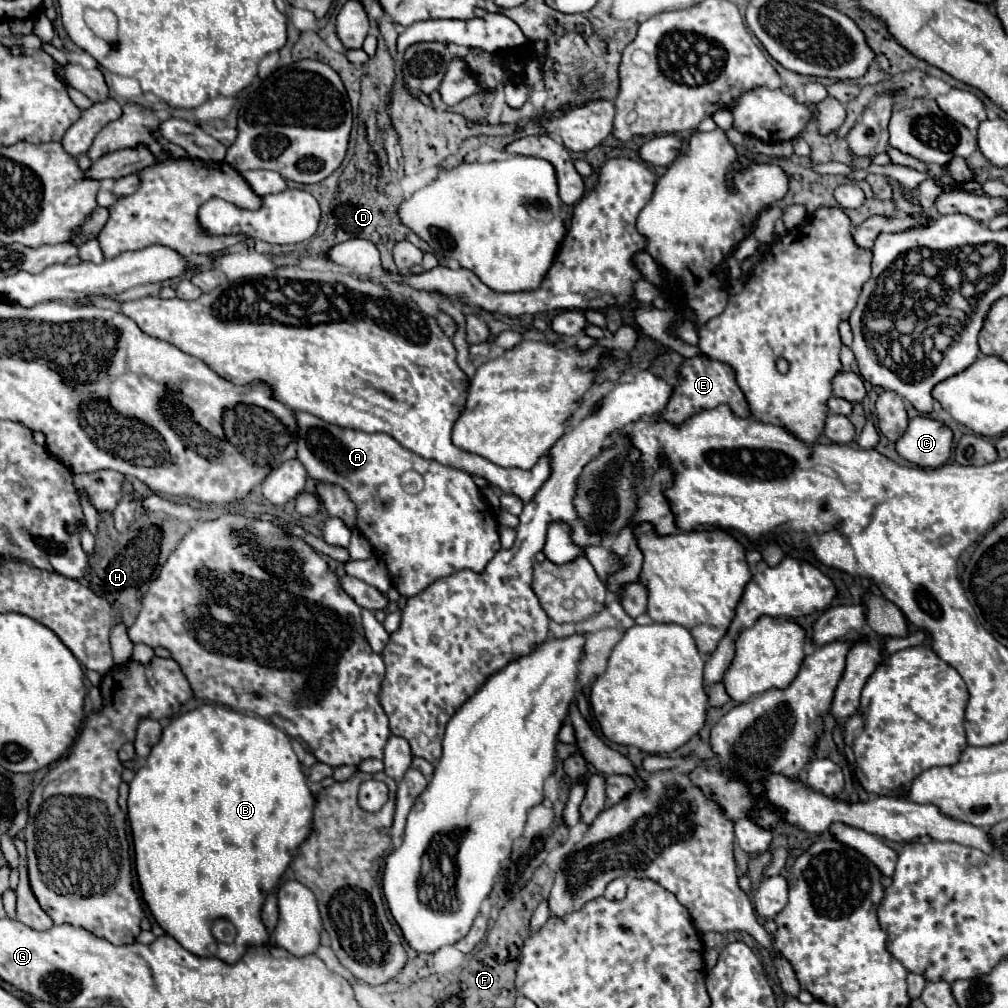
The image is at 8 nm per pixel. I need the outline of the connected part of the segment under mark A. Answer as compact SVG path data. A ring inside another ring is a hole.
M296 412L296 420L300 428L298 460L304 464L308 478L314 482L328 480L328 484L344 484L344 488L348 488L348 496L352 496L356 508L360 508L360 520L356 520L356 526L372 544L374 554L390 570L392 582L400 594L408 598L416 596L424 592L428 584L458 570L482 572L488 560L492 560L492 556L502 548L496 512L482 496L470 474L448 468L436 460L426 460L406 450L384 432L368 434L362 430L342 428L306 412Z

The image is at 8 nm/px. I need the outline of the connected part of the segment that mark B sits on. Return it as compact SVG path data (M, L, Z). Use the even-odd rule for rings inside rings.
M204 704L192 712L184 712L176 718L172 718L170 726L166 726L162 732L160 742L152 748L146 764L136 772L134 780L130 782L130 794L128 794L128 822L132 828L132 842L134 842L134 854L136 854L136 876L138 876L138 884L142 890L142 898L144 898L146 906L150 908L152 916L156 918L156 922L160 924L160 928L166 934L170 934L172 938L176 938L188 952L192 952L196 956L214 956L228 964L238 962L240 956L244 956L244 952L250 948L250 944L268 942L268 932L260 920L260 910L262 910L262 904L264 904L268 892L278 886L296 848L310 834L312 808L314 808L314 796L308 788L306 776L302 772L302 764L298 762L298 758L292 750L290 738L282 730L272 726L270 722L266 722L258 716L224 710L222 706L212 706L212 704ZM218 918L230 920L234 924L236 940L232 944L218 942L212 936L212 924Z

